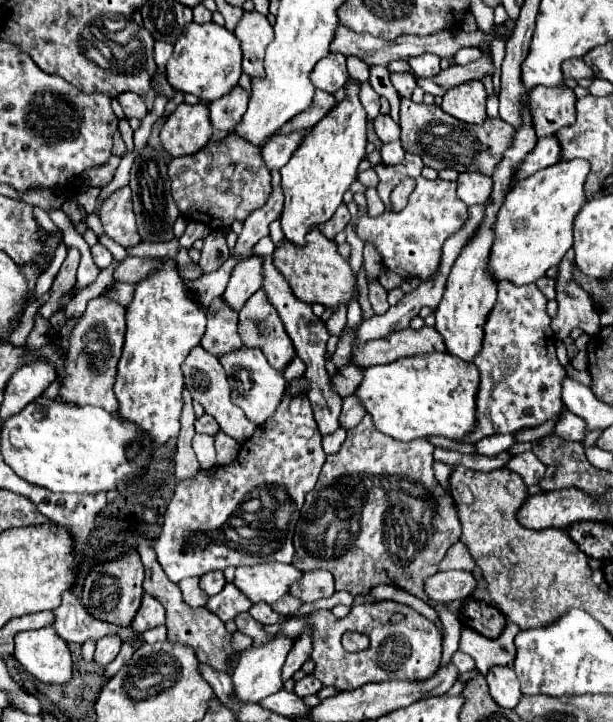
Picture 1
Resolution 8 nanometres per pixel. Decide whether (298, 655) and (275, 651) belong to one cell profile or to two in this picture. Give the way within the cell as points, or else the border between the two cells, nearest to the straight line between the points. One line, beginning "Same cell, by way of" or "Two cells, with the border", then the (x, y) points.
Two cells, with the border (283, 683), (281, 677), (282, 668), (284, 662), (286, 661), (287, 655), (290, 653), (290, 650), (292, 649), (293, 641)

